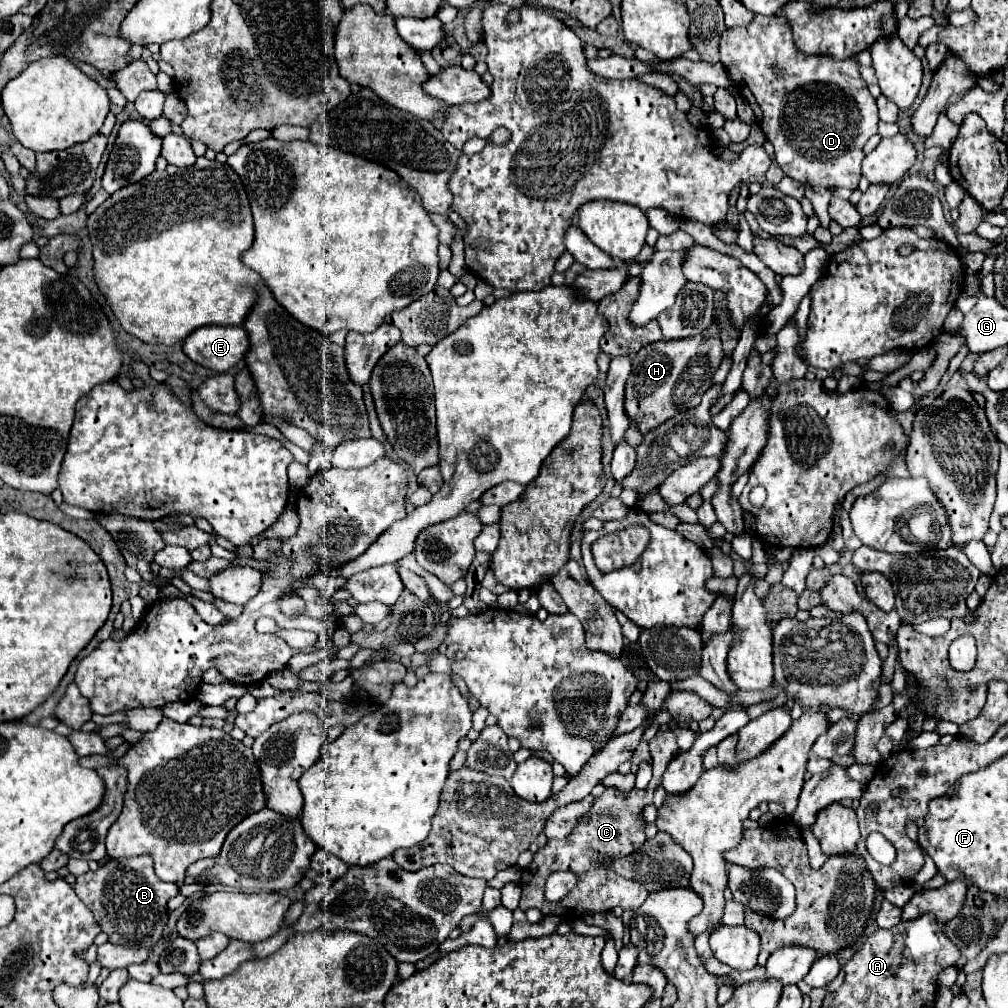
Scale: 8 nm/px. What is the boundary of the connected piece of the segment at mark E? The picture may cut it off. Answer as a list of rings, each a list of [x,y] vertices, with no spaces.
[[[202,327],[184,339],[184,353],[202,367],[226,373],[250,351],[244,327]]]

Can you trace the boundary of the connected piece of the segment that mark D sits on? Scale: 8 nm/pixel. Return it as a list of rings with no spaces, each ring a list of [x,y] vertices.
[[[754,15],[754,21],[742,29],[724,29],[720,37],[720,61],[740,95],[750,103],[756,123],[774,145],[776,163],[782,171],[802,185],[858,189],[860,167],[866,157],[866,141],[878,133],[876,99],[870,95],[866,81],[858,71],[858,61],[834,61],[834,57],[806,57],[794,45],[792,29],[786,17]]]

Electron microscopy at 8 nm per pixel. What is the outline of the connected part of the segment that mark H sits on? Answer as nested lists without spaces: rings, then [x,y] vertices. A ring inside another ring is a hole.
[[[712,323],[706,333],[688,339],[656,341],[632,357],[632,373],[624,389],[624,409],[630,421],[638,421],[640,433],[650,433],[686,405],[698,405],[704,389],[710,387],[712,375],[724,359],[718,327]],[[674,389],[674,399],[672,399]]]

